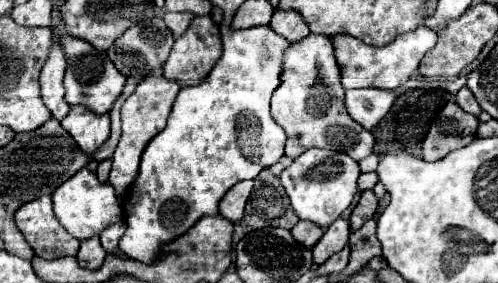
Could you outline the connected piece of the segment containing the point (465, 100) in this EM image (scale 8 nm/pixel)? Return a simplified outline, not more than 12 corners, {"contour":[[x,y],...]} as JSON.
{"contour":[[468,87],[456,93],[456,103],[464,111],[476,115],[482,113],[472,91]]}

